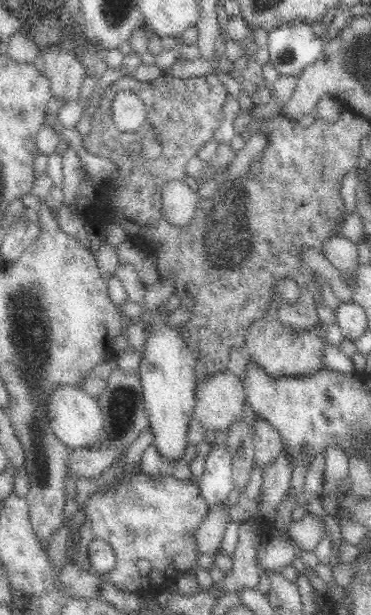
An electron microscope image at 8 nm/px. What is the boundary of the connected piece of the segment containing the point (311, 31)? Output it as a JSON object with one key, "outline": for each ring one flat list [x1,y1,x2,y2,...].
{"outline":[[304,22,282,23,269,32,268,51,272,63,281,75,303,71,323,52,324,44,319,29]]}

